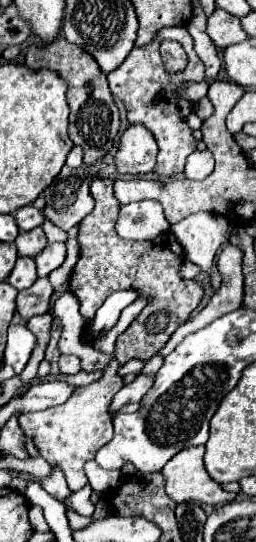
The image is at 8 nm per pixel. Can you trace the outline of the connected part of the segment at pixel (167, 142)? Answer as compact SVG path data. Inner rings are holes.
M159 31L159 35L155 37L155 43L149 43L147 47L133 47L133 51L125 59L125 63L107 75L109 89L115 97L119 97L125 103L129 121L145 125L155 135L155 141L159 145L159 157L157 157L155 173L159 173L163 177L181 173L183 167L185 167L187 155L195 151L195 139L191 135L191 129L185 123L187 115L193 111L193 105L185 99L175 97L175 89L183 81L203 81L205 79L203 63L195 55L193 47L187 47L189 41L191 41L191 37L189 37L187 31ZM163 39L177 41L177 43L183 45L183 49L189 57L189 63L183 71L169 73L165 69L165 65L161 61L161 55L159 55L159 43Z

